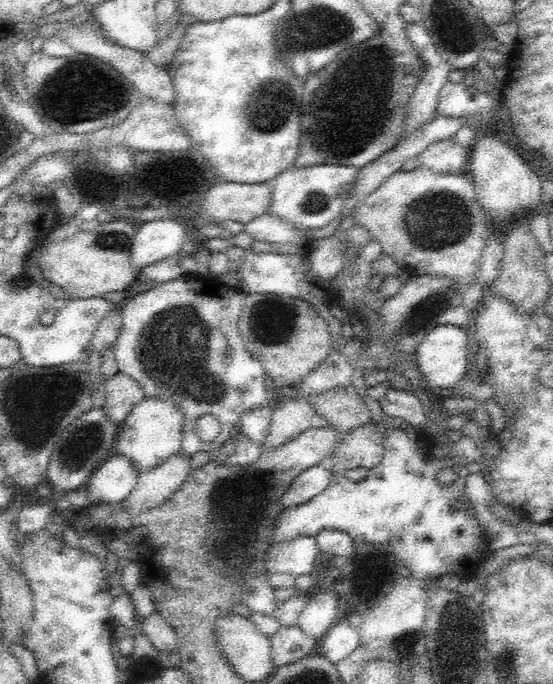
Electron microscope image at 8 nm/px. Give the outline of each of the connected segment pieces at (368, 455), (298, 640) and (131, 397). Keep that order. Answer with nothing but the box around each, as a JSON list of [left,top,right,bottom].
[[332,417,385,470],[270,625,316,667],[101,372,146,426]]

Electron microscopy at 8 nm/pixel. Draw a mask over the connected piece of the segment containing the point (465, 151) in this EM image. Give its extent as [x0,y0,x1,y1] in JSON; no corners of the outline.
[419,138,470,174]

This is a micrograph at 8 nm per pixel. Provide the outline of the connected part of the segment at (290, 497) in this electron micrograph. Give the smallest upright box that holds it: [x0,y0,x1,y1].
[282,464,330,508]

